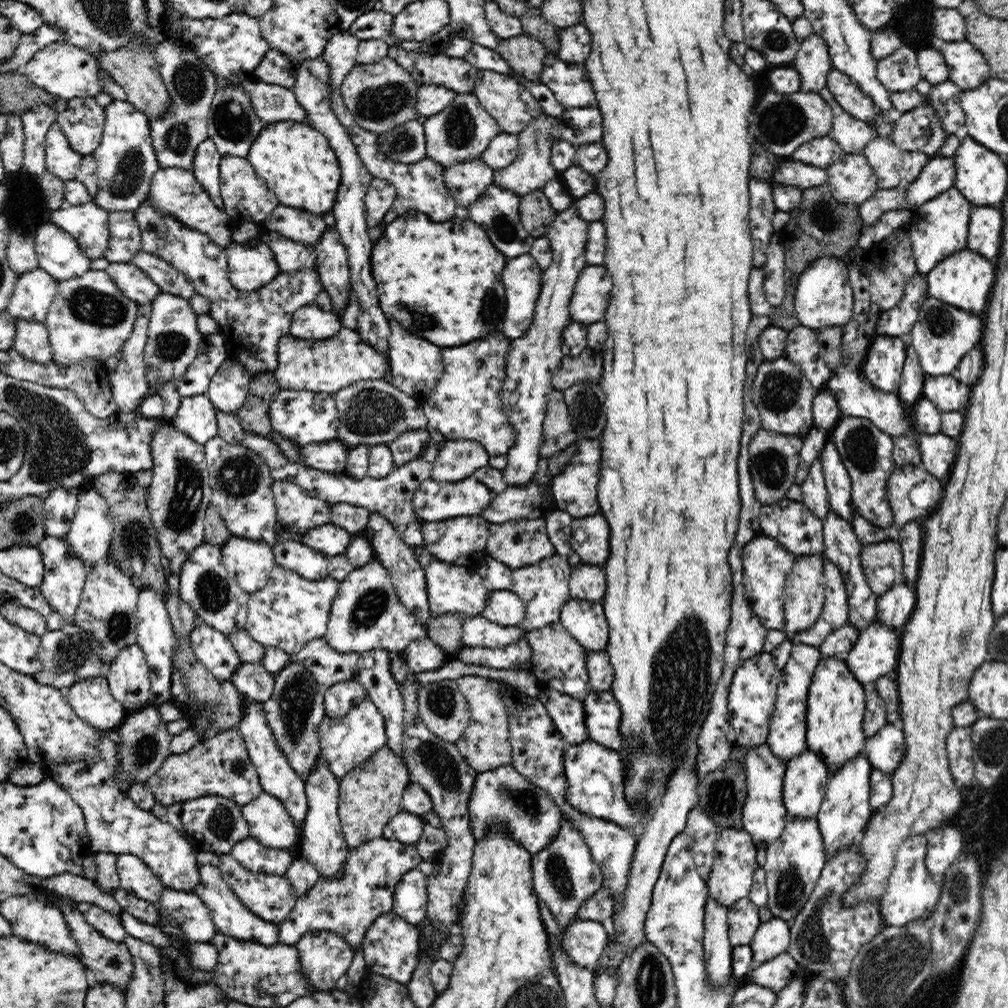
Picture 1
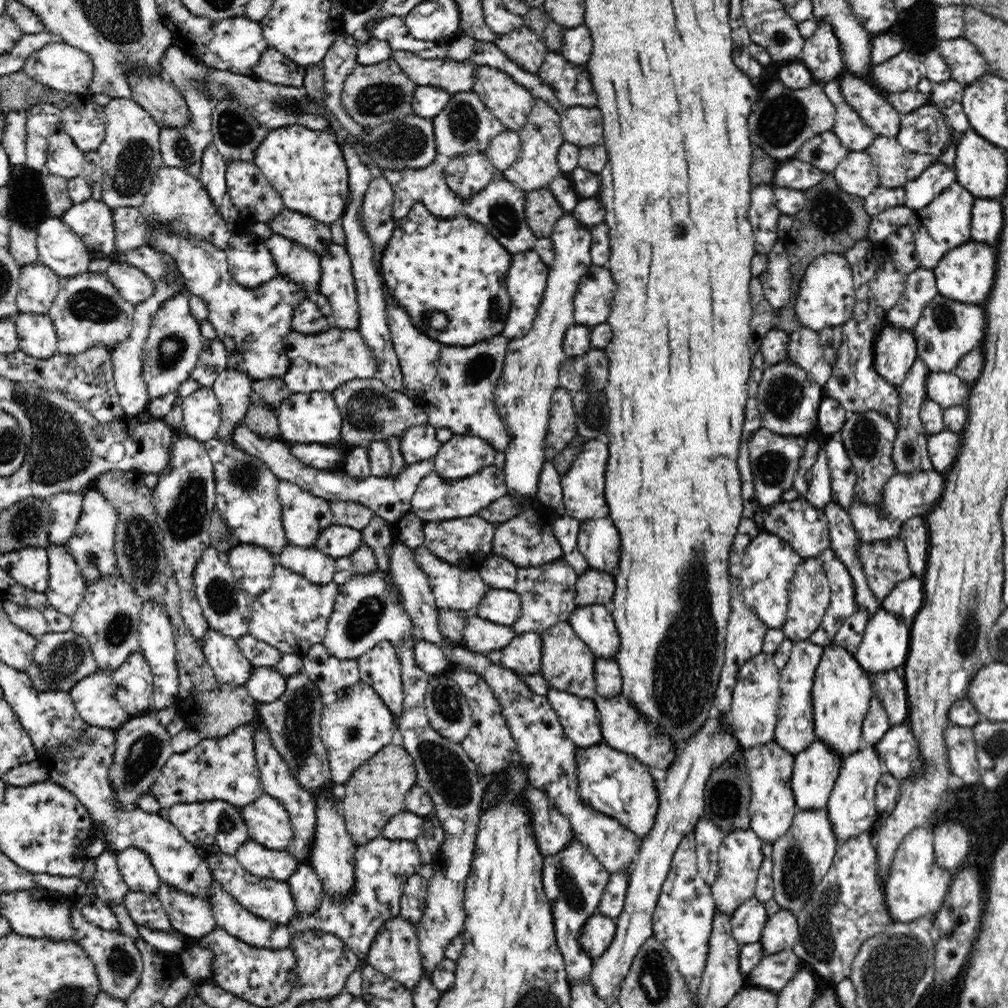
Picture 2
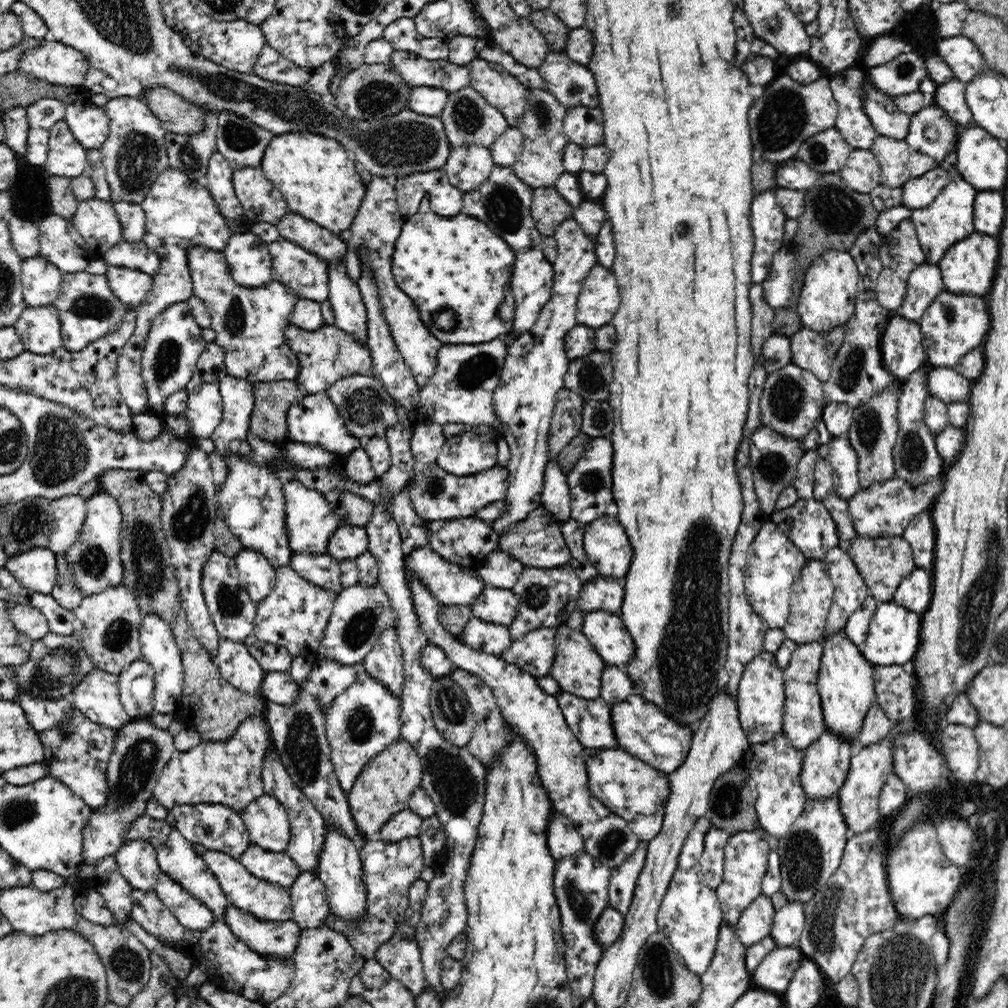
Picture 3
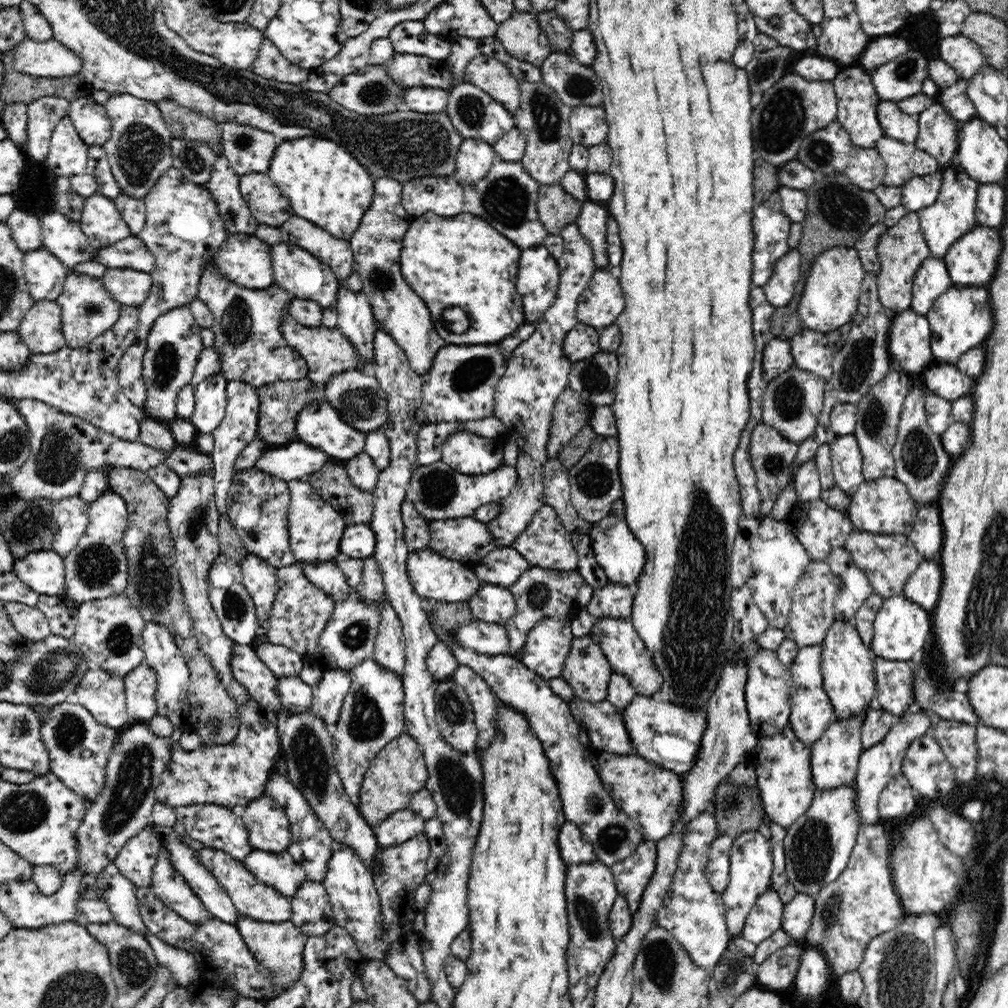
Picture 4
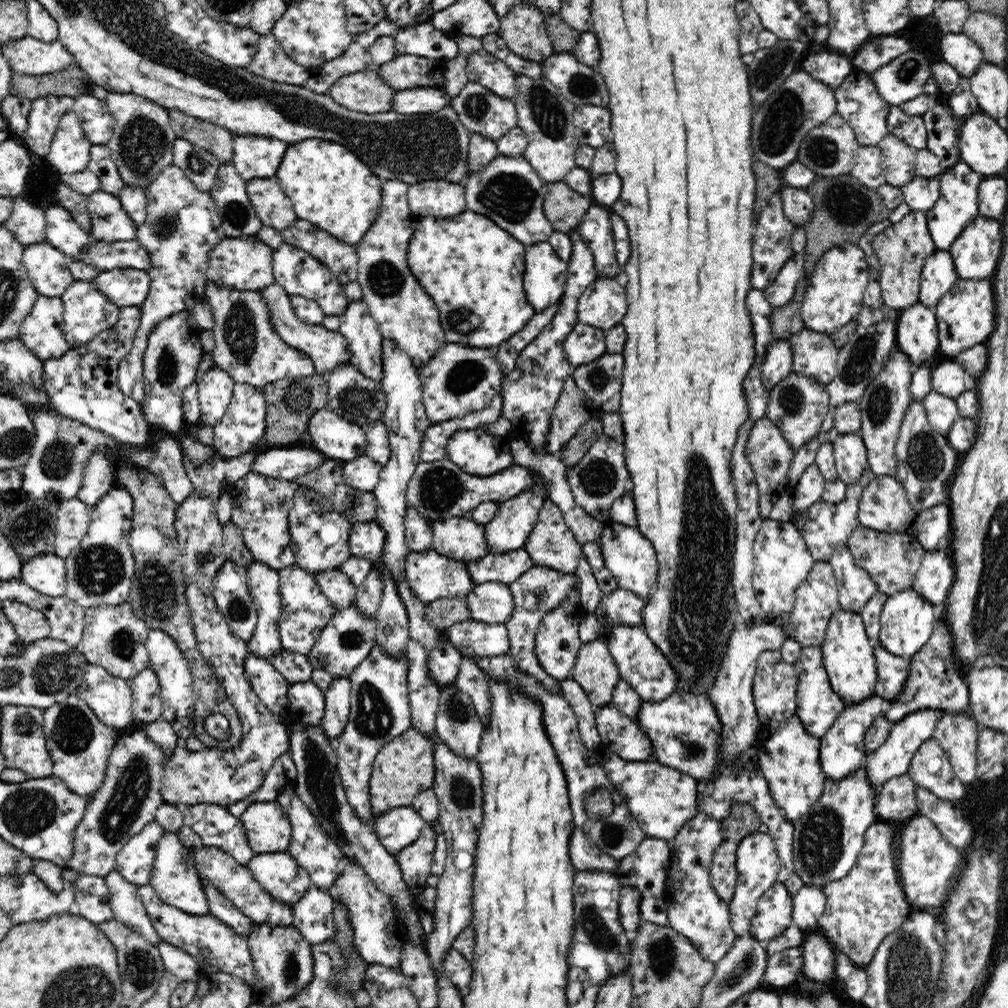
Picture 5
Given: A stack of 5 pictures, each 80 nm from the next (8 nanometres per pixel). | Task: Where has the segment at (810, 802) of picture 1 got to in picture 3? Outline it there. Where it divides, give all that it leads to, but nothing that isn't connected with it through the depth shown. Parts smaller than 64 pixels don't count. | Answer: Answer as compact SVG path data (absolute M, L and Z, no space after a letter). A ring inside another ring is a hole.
M828 732L823 733L804 750L802 768L800 768L800 785L808 802L827 799L838 792L838 788L846 780L846 774L850 768L850 756L856 750L847 740Z

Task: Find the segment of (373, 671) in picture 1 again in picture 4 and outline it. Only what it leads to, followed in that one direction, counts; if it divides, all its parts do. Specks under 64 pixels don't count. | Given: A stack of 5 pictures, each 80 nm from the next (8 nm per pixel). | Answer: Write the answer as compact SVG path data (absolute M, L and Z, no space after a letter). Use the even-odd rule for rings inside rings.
M388 601L383 606L378 634L375 638L372 659L385 671L403 680L405 668L404 635L394 607Z

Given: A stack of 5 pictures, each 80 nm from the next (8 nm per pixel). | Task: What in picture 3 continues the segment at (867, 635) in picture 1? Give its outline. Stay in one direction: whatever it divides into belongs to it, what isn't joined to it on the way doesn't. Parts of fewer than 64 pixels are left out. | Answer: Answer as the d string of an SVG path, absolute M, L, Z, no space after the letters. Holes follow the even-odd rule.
M894 601L879 602L868 628L868 636L864 646L860 649L862 657L870 661L873 667L903 665L914 657L920 634L921 615L906 611L906 608L896 605Z

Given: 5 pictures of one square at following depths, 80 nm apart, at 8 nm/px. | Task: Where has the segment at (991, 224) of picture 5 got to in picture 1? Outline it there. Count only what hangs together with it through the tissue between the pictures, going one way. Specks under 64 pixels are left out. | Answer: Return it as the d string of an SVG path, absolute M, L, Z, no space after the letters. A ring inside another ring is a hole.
M968 248L942 260L926 274L928 296L945 302L947 305L962 309L967 313L984 316L991 288L996 278L995 266L989 260Z

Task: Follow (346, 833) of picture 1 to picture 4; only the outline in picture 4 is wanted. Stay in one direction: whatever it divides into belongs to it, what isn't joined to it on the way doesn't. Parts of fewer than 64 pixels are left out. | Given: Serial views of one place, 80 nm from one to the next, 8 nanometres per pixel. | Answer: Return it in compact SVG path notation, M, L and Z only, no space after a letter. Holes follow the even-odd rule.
M406 733L390 742L386 748L370 761L368 770L364 773L360 784L359 804L357 810L362 819L370 825L372 831L386 818L398 810L405 810L410 800L420 789L424 789L428 778L428 767L420 746Z

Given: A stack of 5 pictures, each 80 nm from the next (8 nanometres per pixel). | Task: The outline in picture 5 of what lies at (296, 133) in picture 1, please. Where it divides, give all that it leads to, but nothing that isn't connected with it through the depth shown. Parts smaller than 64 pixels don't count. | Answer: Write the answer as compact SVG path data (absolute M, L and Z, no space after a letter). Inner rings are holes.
M308 138L294 144L287 144L276 170L276 181L291 201L298 219L306 220L322 228L339 241L356 245L356 242L370 229L378 215L381 202L383 179L376 176L366 163L362 162L353 151L337 142Z

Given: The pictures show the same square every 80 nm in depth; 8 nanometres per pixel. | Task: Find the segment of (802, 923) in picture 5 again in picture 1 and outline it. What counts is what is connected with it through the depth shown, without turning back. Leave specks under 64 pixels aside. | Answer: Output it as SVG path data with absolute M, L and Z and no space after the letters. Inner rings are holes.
M771 918L758 926L752 940L748 942L752 950L752 964L750 971L763 962L785 953L790 942L790 927L780 918Z

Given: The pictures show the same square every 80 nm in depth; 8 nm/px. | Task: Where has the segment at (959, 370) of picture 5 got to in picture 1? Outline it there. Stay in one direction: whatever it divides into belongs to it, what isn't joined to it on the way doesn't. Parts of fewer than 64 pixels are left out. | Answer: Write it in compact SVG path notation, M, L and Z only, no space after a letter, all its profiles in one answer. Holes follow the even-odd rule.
M952 375L926 377L922 384L923 397L943 413L958 411L963 415L968 406L971 387Z

